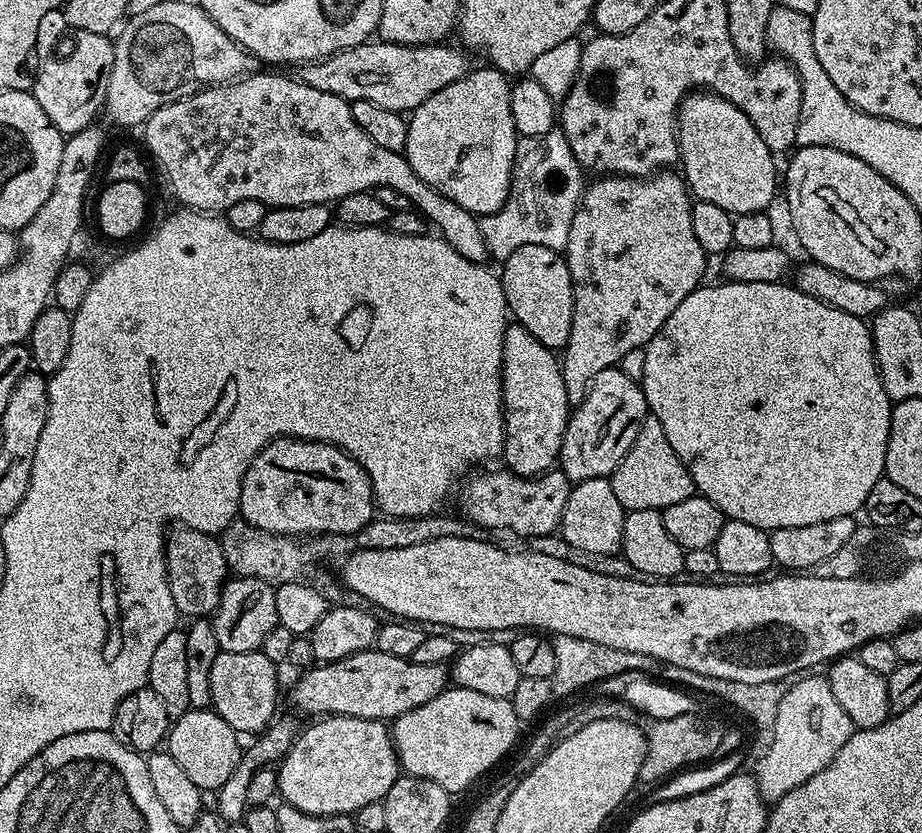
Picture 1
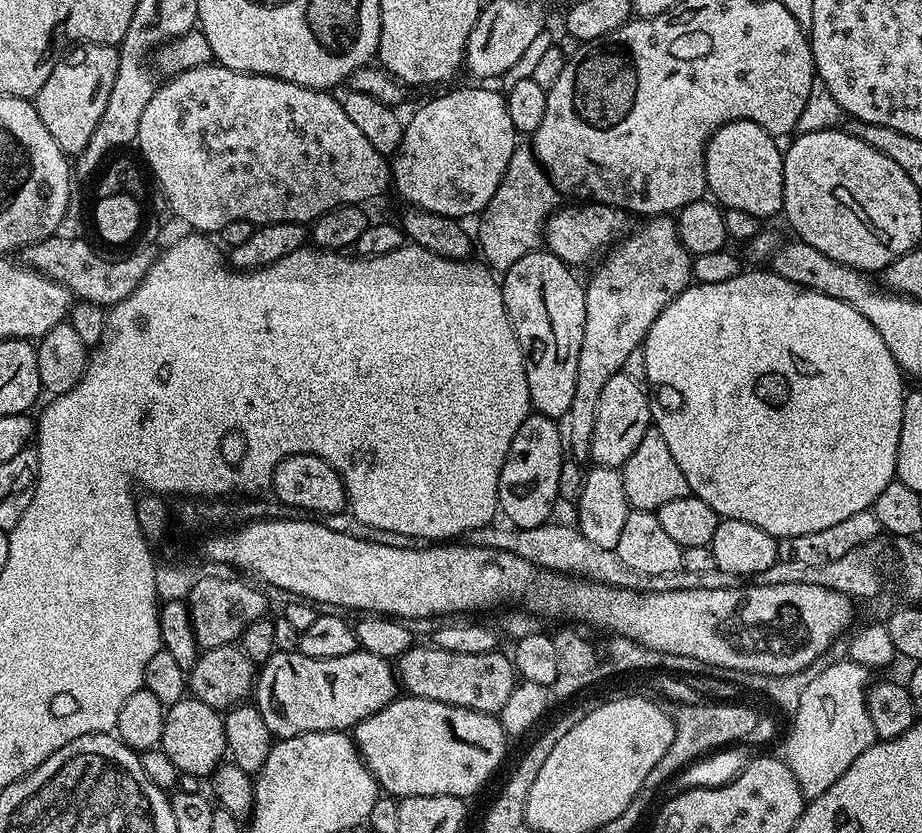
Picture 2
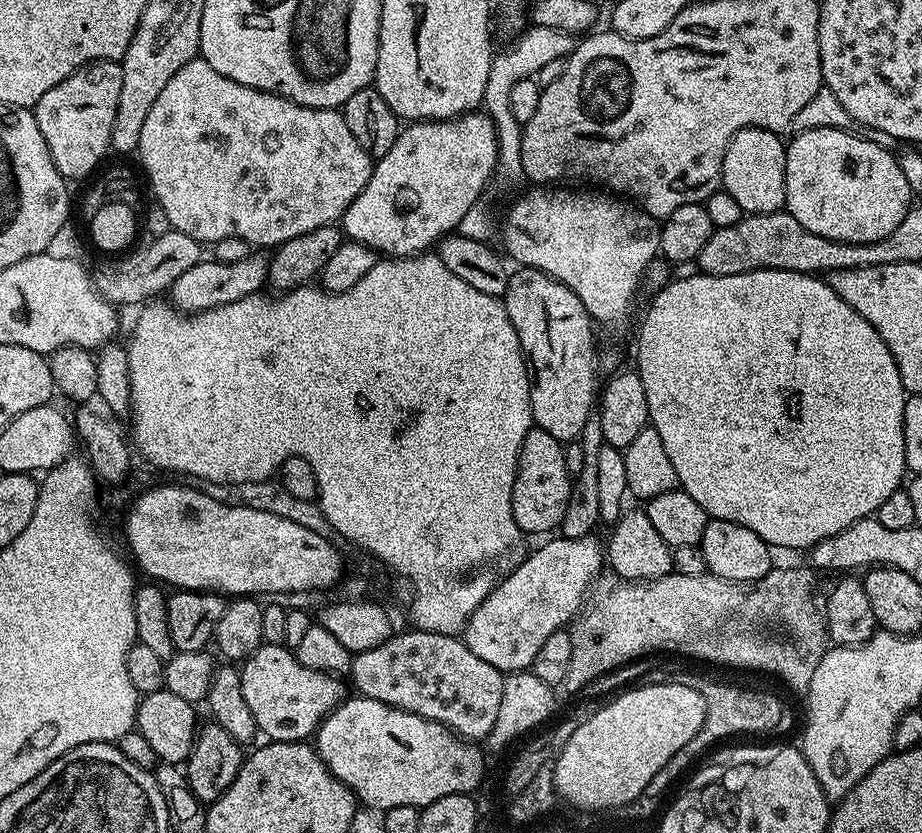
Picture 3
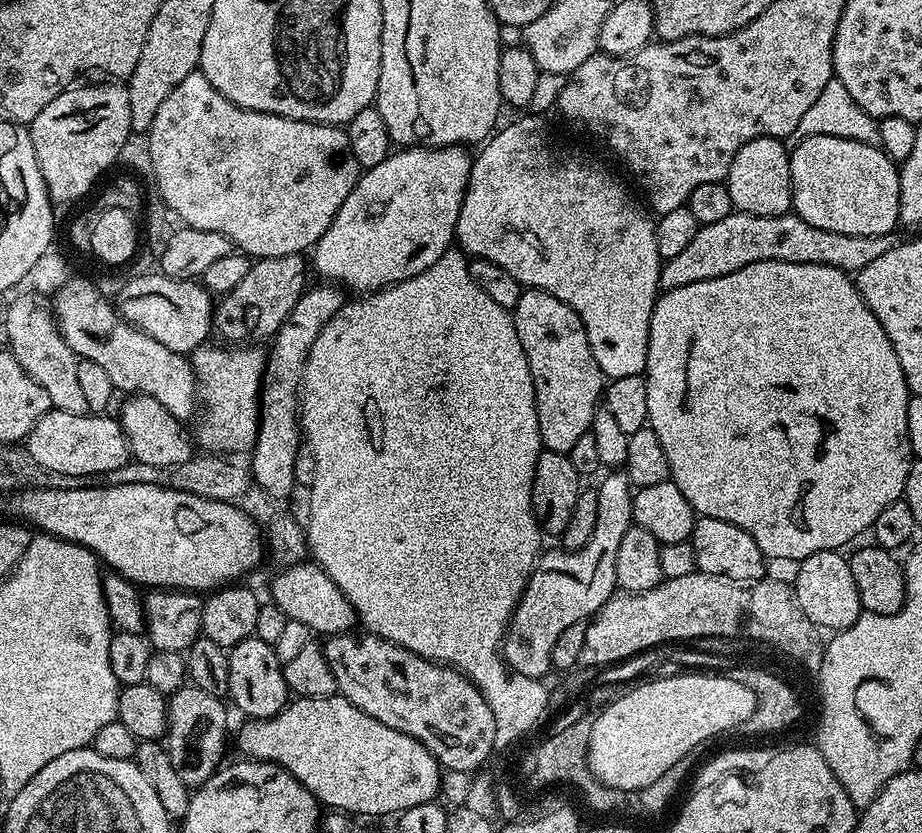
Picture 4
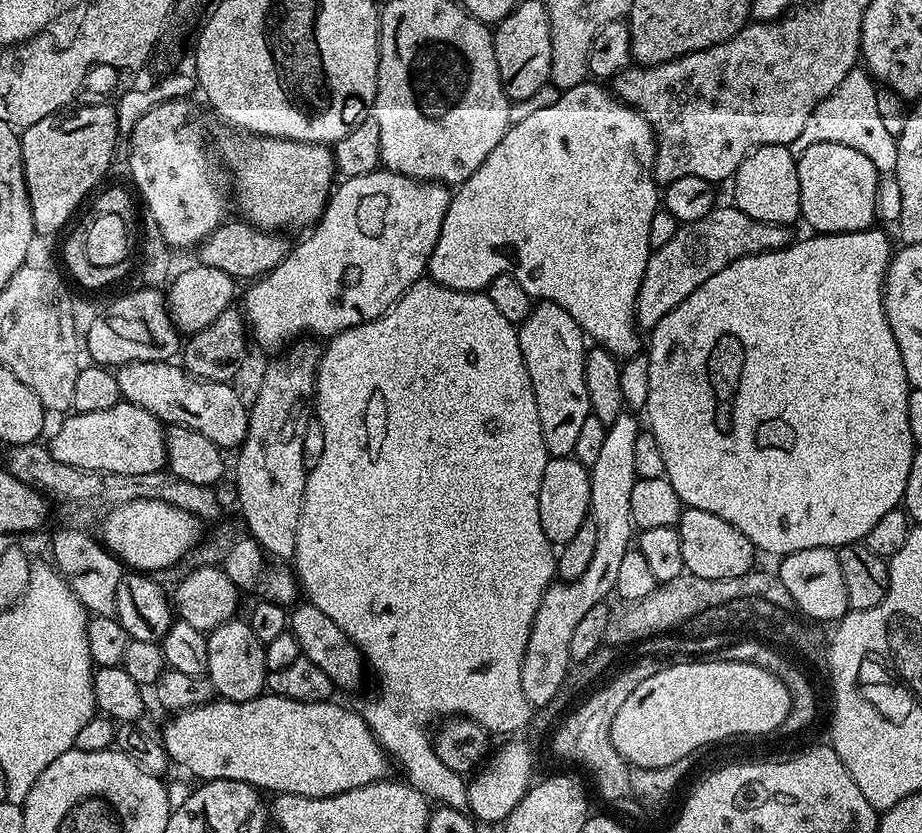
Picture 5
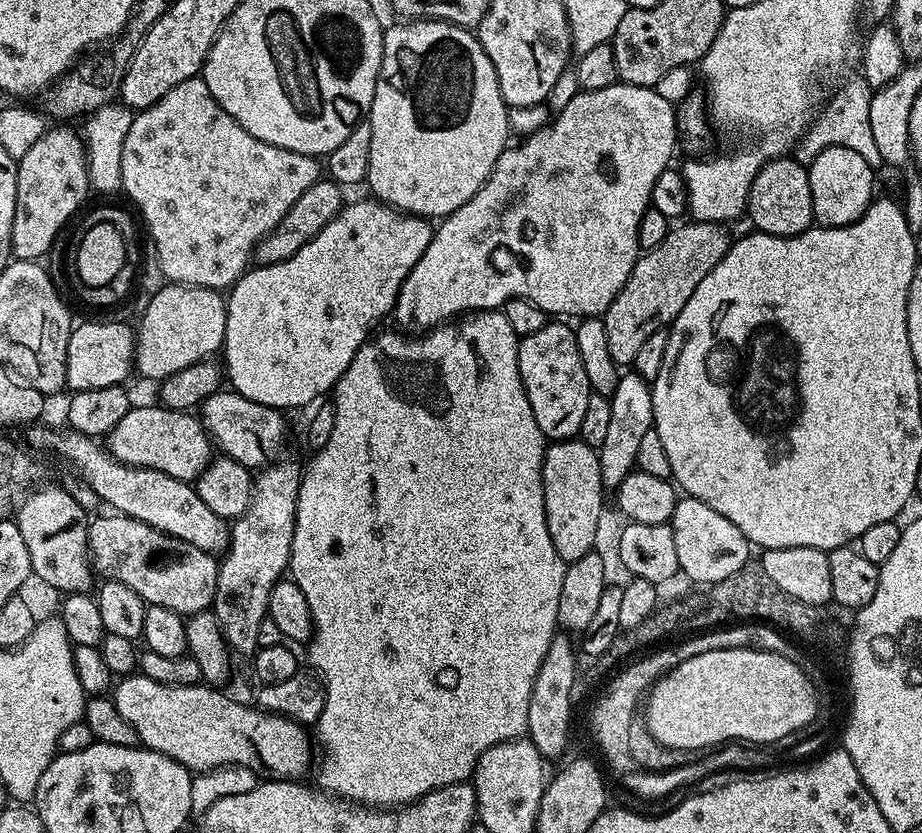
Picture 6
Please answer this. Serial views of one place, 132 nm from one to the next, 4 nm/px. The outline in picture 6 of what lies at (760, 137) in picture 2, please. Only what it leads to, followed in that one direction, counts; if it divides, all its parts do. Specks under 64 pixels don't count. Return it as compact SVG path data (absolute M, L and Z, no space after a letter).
M794 158L768 160L754 178L748 195L747 219L752 219L751 227L757 232L771 236L797 236L813 227L812 199L810 198L810 178L805 165Z

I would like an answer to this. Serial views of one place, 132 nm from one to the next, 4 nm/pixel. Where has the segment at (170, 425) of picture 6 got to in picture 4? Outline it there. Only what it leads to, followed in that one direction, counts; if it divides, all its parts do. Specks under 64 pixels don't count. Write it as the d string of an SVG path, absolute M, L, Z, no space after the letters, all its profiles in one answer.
M53 408L42 414L30 430L26 441L30 458L46 470L54 470L67 476L91 478L103 472L119 473L129 463L130 453L128 439L122 430L119 419L108 417L108 414L70 414L66 410Z

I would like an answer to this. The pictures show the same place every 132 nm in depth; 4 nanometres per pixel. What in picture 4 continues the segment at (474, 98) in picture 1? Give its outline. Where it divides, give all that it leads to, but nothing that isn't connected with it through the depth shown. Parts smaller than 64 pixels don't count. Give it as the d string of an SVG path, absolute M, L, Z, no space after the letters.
M404 146L393 151L378 166L367 169L360 180L350 190L346 202L334 214L330 230L311 249L310 264L316 267L317 277L335 282L356 294L378 292L391 284L402 282L422 274L438 258L442 258L453 247L458 226L458 214L462 210L462 198L468 189L468 179L472 169L473 157L464 146L447 148L425 148L423 146Z

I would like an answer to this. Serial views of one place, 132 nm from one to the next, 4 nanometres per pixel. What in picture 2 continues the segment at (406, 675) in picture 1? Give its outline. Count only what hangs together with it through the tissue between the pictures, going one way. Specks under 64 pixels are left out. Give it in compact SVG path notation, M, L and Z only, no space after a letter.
M357 650L350 654L342 654L342 658L310 658L295 652L272 653L269 660L259 665L254 685L254 703L256 709L266 721L266 730L276 740L285 740L301 736L304 732L342 732L355 729L370 714L376 714L390 702L398 698L398 677L393 665L387 660L378 658L378 654L370 654Z

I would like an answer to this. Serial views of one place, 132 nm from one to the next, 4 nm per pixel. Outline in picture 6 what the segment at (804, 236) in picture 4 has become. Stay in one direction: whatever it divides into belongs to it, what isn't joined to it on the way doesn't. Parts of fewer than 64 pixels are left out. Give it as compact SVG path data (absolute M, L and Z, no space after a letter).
M705 220L687 223L676 226L681 228L673 227L658 246L647 249L641 255L630 278L626 278L626 286L618 290L618 298L614 298L604 312L606 343L610 358L614 358L617 366L631 366L646 338L667 329L678 318L682 306L690 302L690 294L698 290L698 282L702 282L702 278L706 278L706 274L722 262L732 244L733 237L728 236L729 229L725 225Z

